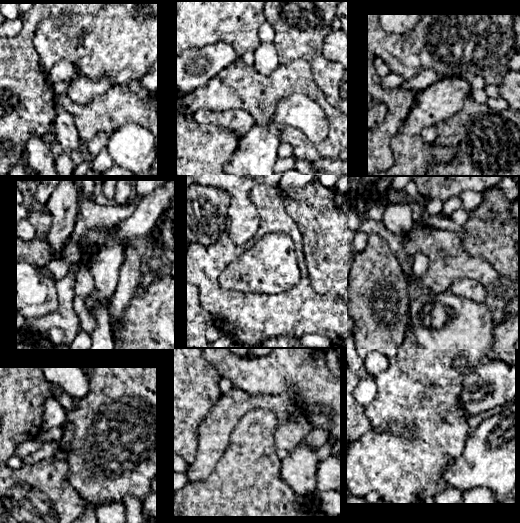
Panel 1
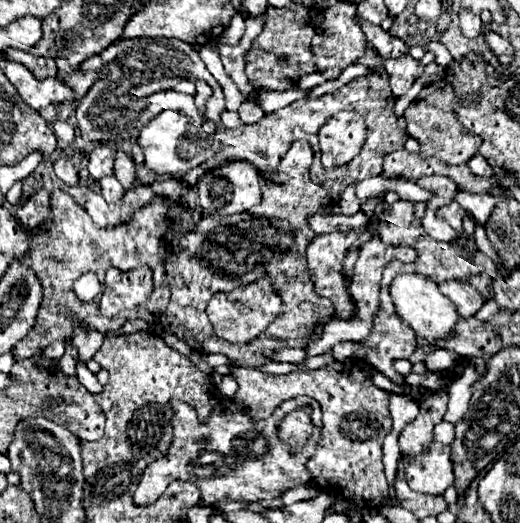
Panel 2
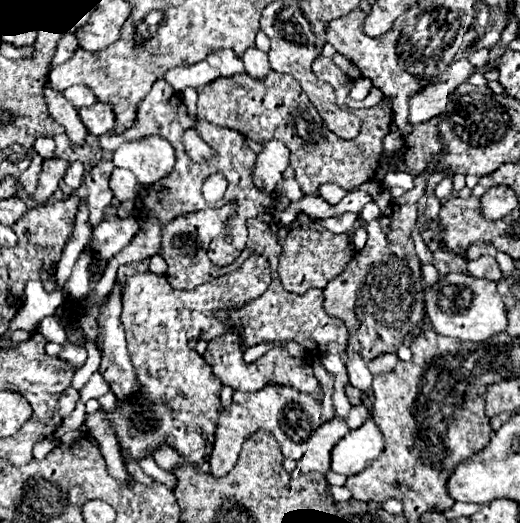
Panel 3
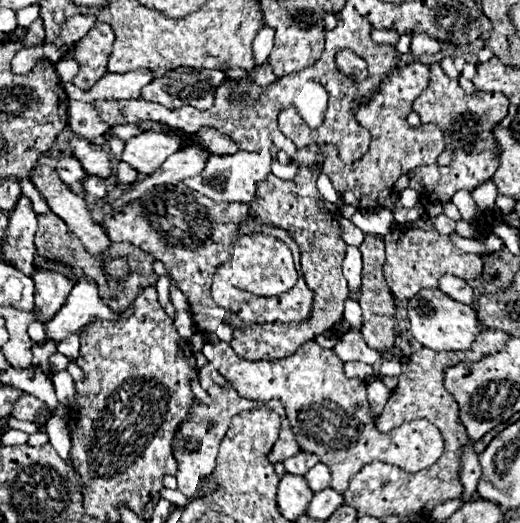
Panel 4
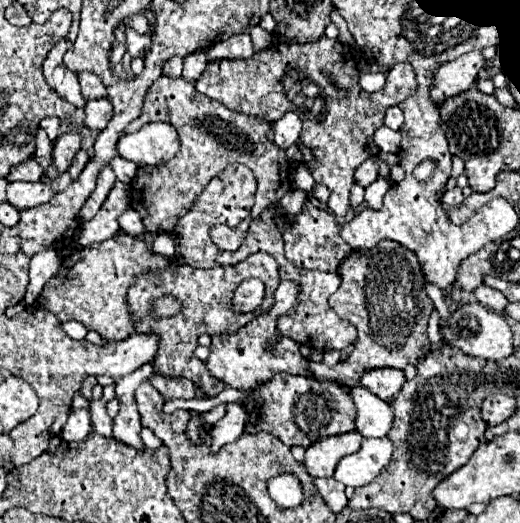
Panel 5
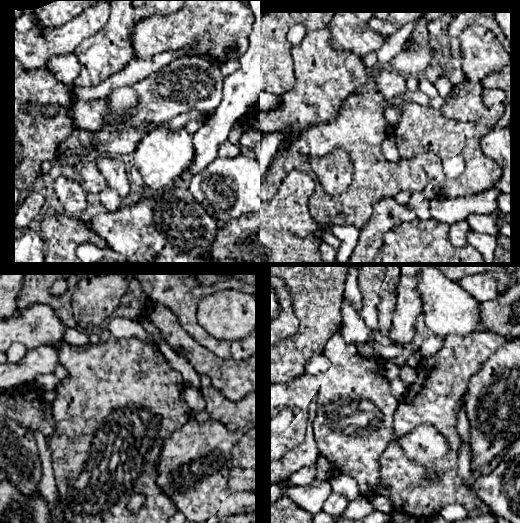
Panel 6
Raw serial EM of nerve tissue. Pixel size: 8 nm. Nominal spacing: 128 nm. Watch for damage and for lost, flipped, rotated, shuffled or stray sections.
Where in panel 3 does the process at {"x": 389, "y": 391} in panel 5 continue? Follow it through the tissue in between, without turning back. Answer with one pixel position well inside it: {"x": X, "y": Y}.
{"x": 381, "y": 364}

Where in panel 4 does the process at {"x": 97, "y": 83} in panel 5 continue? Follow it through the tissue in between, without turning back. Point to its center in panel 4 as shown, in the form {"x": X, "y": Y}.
{"x": 67, "y": 68}

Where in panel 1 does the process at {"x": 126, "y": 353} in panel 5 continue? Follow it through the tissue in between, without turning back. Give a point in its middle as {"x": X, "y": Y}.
{"x": 11, "y": 388}

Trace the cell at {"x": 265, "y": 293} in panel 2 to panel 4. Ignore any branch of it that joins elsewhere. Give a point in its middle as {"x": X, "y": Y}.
{"x": 192, "y": 233}

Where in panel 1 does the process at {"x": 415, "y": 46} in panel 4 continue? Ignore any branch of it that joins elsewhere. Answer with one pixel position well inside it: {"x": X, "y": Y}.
{"x": 419, "y": 83}

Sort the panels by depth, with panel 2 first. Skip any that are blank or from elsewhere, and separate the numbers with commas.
2, 6, 4, 1, 3, 5

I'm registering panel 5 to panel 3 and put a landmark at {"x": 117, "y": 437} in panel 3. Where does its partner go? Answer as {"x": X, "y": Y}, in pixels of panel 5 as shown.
{"x": 119, "y": 432}

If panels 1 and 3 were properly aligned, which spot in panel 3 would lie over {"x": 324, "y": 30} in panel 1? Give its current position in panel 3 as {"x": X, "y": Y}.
{"x": 315, "y": 51}

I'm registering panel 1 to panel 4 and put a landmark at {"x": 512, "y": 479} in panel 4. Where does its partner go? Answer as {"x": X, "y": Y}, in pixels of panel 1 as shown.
{"x": 496, "y": 475}

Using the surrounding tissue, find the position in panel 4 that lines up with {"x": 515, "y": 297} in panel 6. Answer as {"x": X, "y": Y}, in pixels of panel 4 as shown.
{"x": 489, "y": 304}

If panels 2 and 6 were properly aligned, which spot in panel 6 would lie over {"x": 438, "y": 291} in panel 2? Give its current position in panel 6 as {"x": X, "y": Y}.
{"x": 444, "y": 285}

